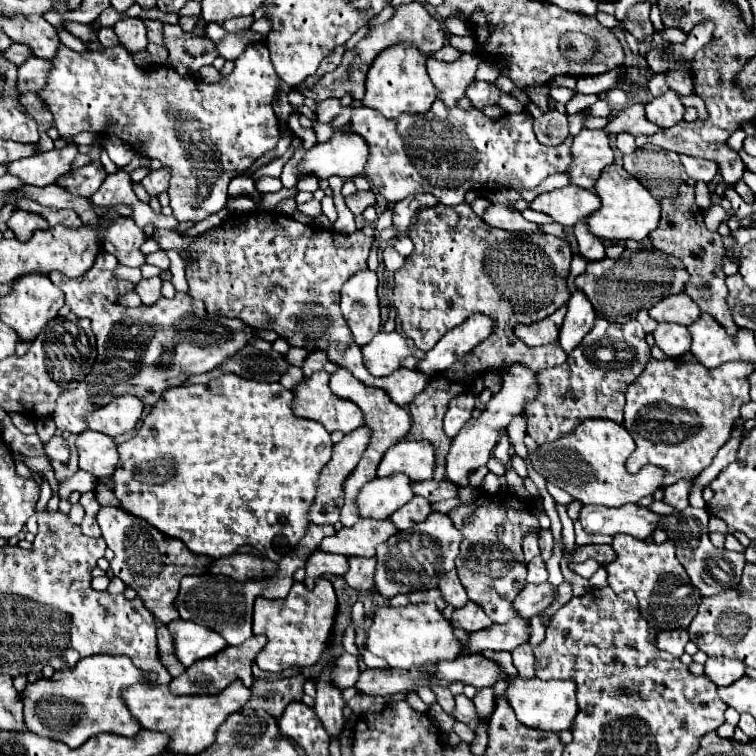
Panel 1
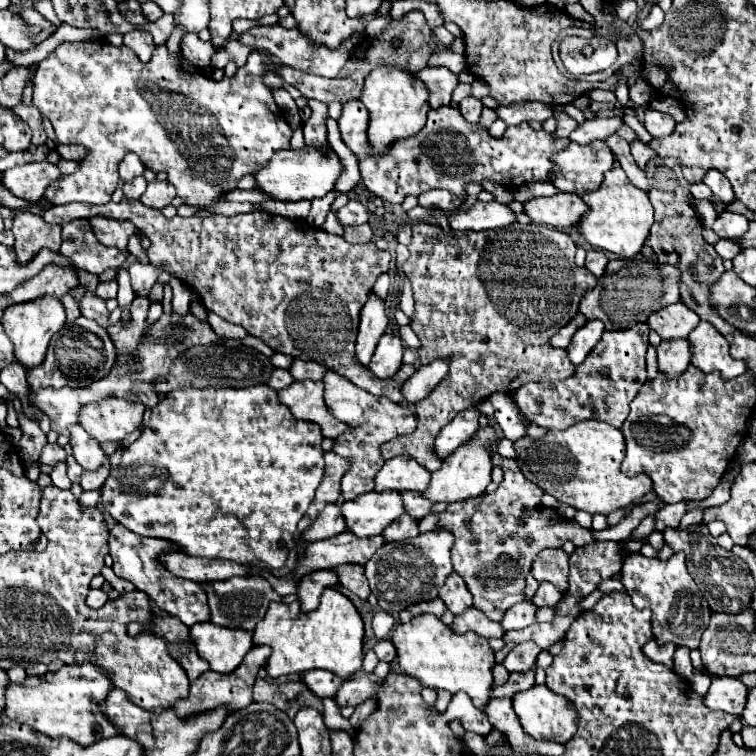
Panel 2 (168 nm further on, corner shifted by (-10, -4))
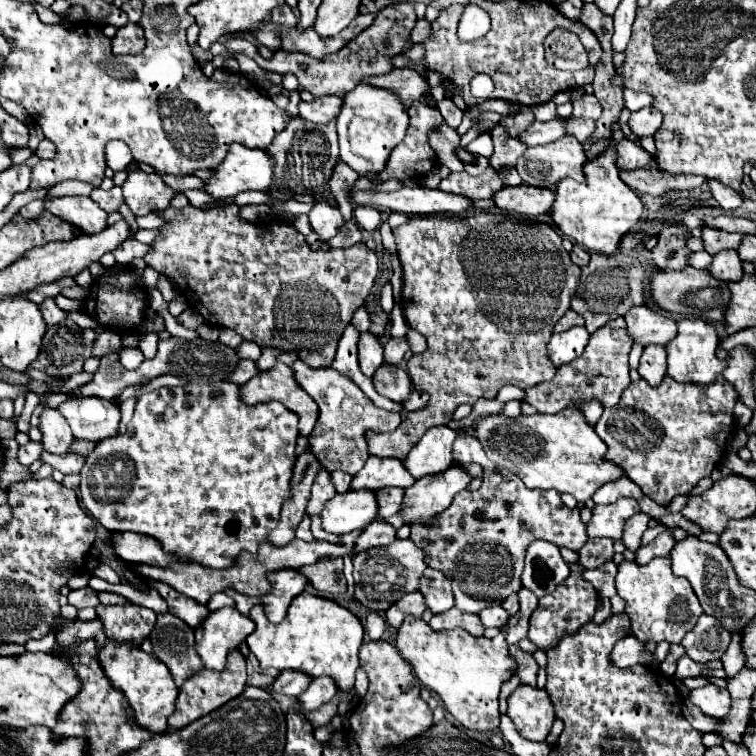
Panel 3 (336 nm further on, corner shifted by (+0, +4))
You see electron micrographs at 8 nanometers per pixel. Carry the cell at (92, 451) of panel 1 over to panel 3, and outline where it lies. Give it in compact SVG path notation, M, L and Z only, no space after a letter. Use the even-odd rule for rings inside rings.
M49 409L41 413L39 431L43 433L41 441L43 441L45 451L55 453L55 455L67 455L71 449L71 443L75 441L67 419L57 409Z

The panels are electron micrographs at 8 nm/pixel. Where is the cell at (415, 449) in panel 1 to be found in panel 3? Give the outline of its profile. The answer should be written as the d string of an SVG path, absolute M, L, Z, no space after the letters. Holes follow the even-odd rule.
M373 457L365 461L363 469L353 477L353 489L371 489L377 491L381 487L401 487L407 489L415 483L413 475L409 475L407 467L401 459L395 457Z

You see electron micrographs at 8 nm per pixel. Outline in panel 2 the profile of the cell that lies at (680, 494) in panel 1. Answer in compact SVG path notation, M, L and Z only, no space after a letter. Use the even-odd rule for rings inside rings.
M675 503L675 505L665 505L659 513L655 513L655 531L663 531L667 527L677 527L681 517L687 511L687 503Z

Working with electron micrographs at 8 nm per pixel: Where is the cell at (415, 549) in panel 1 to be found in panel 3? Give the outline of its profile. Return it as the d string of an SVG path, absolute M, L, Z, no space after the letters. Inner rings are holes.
M395 539L389 547L371 547L367 551L351 555L353 577L355 577L355 599L367 609L385 613L397 599L419 589L423 571L427 569L425 551L411 539Z

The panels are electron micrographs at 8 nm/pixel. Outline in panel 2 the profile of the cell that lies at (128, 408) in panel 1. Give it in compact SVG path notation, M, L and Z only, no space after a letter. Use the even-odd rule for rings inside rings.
M103 399L89 403L79 411L79 425L87 429L95 441L121 441L133 433L143 421L145 407L141 403L129 403L125 399Z

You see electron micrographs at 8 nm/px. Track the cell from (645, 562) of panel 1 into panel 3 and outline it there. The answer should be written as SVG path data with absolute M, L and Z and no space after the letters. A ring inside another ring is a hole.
M655 557L647 565L623 561L619 565L617 575L617 593L625 599L625 611L631 617L633 635L643 643L647 641L681 643L685 633L695 627L697 617L703 613L689 581L685 577L673 575L669 557Z

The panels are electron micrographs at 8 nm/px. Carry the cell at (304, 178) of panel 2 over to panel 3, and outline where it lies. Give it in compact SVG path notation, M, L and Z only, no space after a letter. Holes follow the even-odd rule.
M231 143L225 163L215 169L205 191L213 197L235 197L241 191L269 191L275 177L275 159L267 149L249 149Z

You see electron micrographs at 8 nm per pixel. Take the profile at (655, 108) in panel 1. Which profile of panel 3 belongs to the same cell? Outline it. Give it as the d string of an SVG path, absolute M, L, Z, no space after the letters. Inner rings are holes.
M645 107L641 111L635 111L631 113L629 119L629 127L637 137L653 135L659 129L659 125L661 125L661 113L655 107Z

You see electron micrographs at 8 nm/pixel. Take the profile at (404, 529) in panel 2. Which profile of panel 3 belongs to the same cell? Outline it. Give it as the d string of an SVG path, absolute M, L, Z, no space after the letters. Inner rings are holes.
M377 517L359 535L357 551L369 549L369 547L377 547L377 545L385 545L385 543L393 543L393 539L395 539L395 527L391 523L387 523L387 521L383 521L381 517Z

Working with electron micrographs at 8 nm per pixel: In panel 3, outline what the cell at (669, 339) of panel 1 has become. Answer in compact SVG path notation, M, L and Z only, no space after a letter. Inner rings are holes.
M647 345L639 363L639 375L651 387L657 387L667 373L667 351L663 345Z

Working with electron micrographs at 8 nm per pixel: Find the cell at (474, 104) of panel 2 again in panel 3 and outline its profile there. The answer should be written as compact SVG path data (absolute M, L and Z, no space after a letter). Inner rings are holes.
M445 97L443 101L439 101L439 103L437 103L437 109L439 109L439 113L443 115L443 119L445 119L447 125L459 127L459 123L461 123L461 119L463 119L463 111L461 111L449 97Z

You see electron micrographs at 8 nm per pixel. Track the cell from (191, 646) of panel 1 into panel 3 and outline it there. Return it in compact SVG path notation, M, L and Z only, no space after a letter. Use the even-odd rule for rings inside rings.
M225 607L209 613L195 629L197 653L203 659L205 669L223 671L227 653L239 647L251 631L253 621L237 609Z

